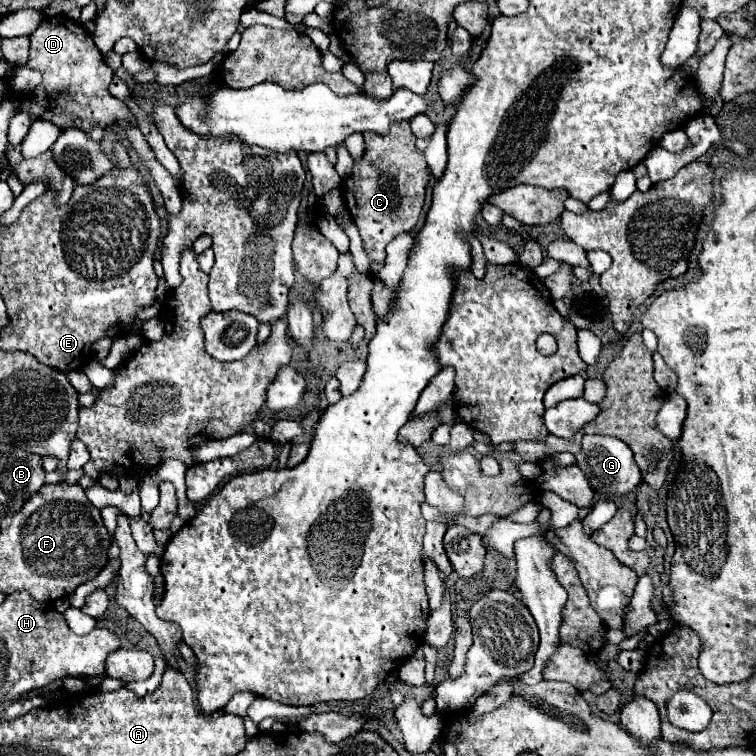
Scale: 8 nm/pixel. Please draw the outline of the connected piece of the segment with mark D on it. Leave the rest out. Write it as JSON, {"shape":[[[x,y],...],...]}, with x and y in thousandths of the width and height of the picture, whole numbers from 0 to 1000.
{"shape":[[[61,20],[53,28],[50,38],[40,49],[40,78],[34,86],[53,94],[58,99],[58,110],[37,126],[40,128],[37,134],[24,136],[19,142],[21,149],[26,144],[37,144],[42,157],[63,157],[63,160],[74,163],[79,171],[103,168],[103,171],[116,173],[127,163],[135,163],[140,168],[159,163],[159,168],[164,171],[164,176],[159,176],[159,179],[172,187],[172,192],[183,200],[183,208],[188,210],[188,216],[201,226],[204,239],[217,258],[217,269],[220,269],[222,282],[235,284],[241,279],[241,258],[238,258],[235,242],[206,213],[190,179],[183,171],[169,165],[172,147],[164,144],[164,134],[148,128],[144,122],[151,94],[140,86],[138,73],[130,67],[130,62],[124,60],[122,49],[116,46],[116,41],[111,38],[108,30],[103,33],[90,20],[71,20],[71,22]]]}

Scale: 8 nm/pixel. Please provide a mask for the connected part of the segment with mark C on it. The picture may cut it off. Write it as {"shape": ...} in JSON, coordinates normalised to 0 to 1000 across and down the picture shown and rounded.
{"shape":[[[542,163],[519,168],[513,179],[481,176],[481,187],[481,205],[468,213],[463,234],[452,239],[452,261],[476,306],[481,332],[487,335],[489,345],[503,348],[508,345],[508,327],[529,308],[540,308],[550,300],[561,274],[569,229],[558,200],[548,194],[550,181],[545,179]]]}

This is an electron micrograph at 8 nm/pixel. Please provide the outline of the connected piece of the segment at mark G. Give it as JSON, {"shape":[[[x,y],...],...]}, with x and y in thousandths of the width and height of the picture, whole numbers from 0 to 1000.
{"shape":[[[772,575],[770,578],[770,594],[762,602],[762,615],[778,628],[788,655],[794,660],[815,660],[825,652],[836,649],[847,636],[849,628],[844,623],[844,615],[839,610],[836,597],[831,589],[815,578],[796,578],[796,575]]]}

